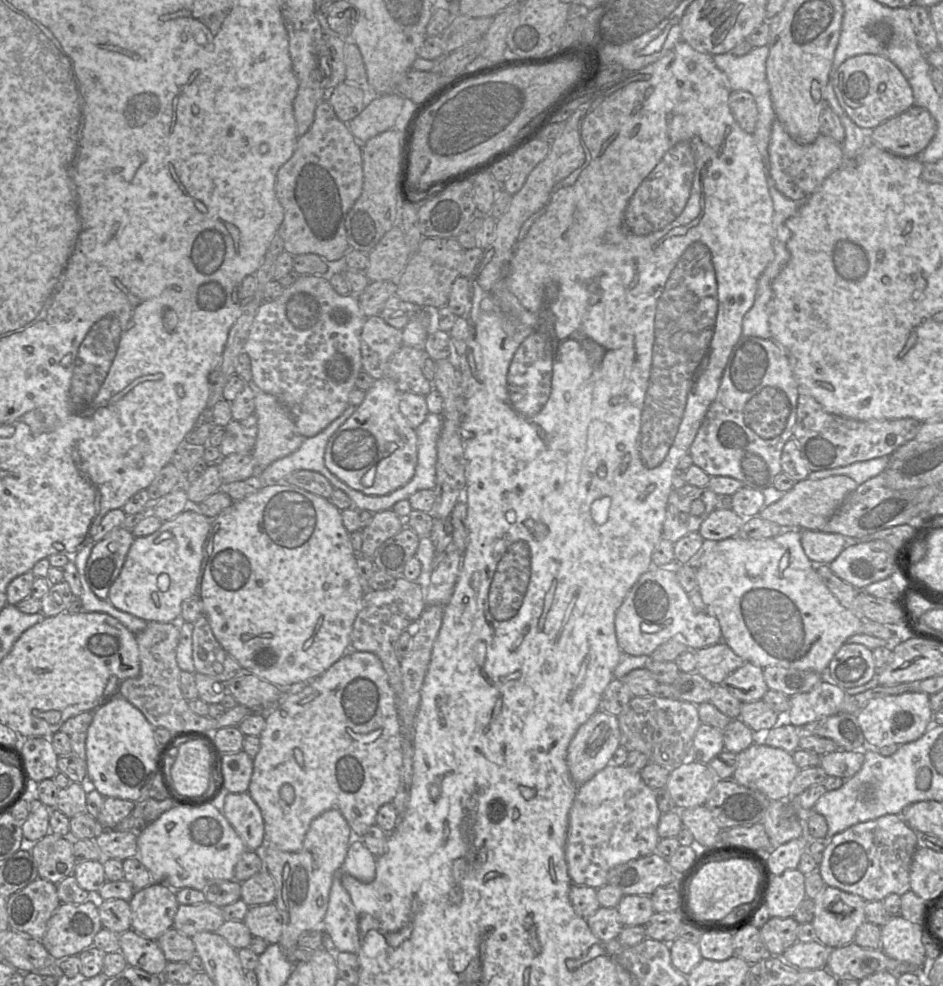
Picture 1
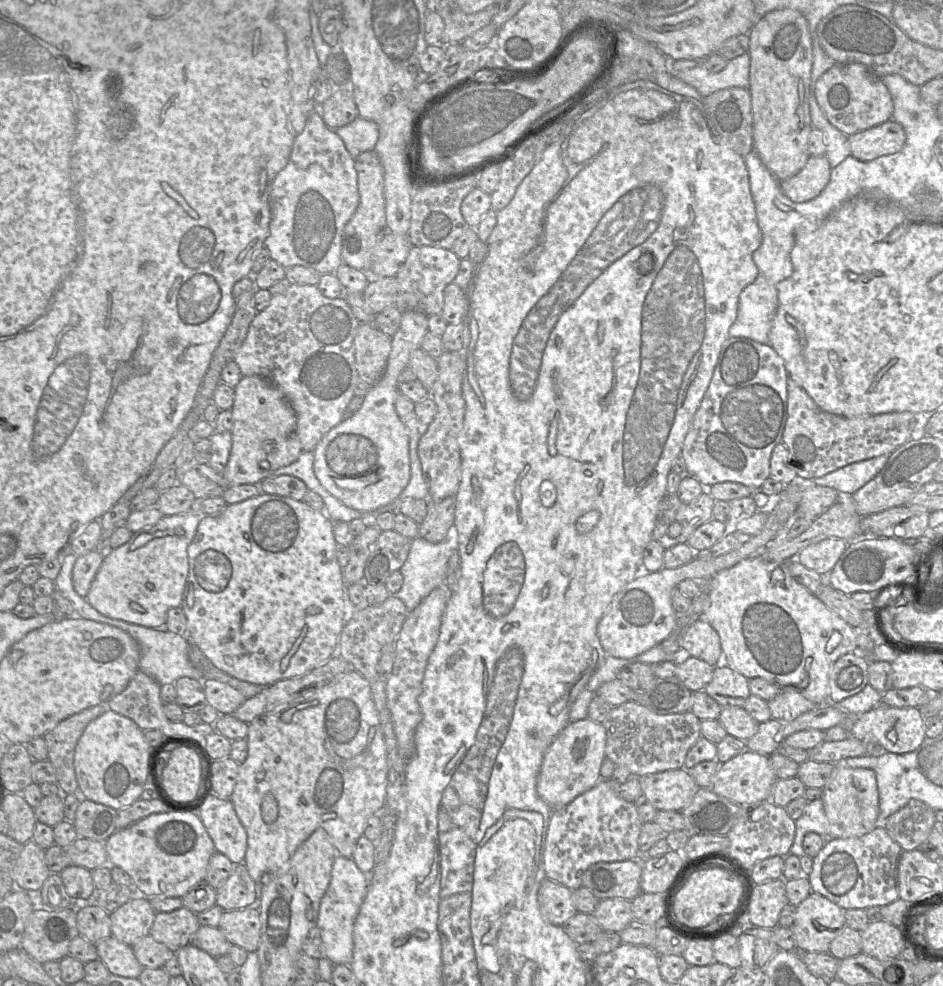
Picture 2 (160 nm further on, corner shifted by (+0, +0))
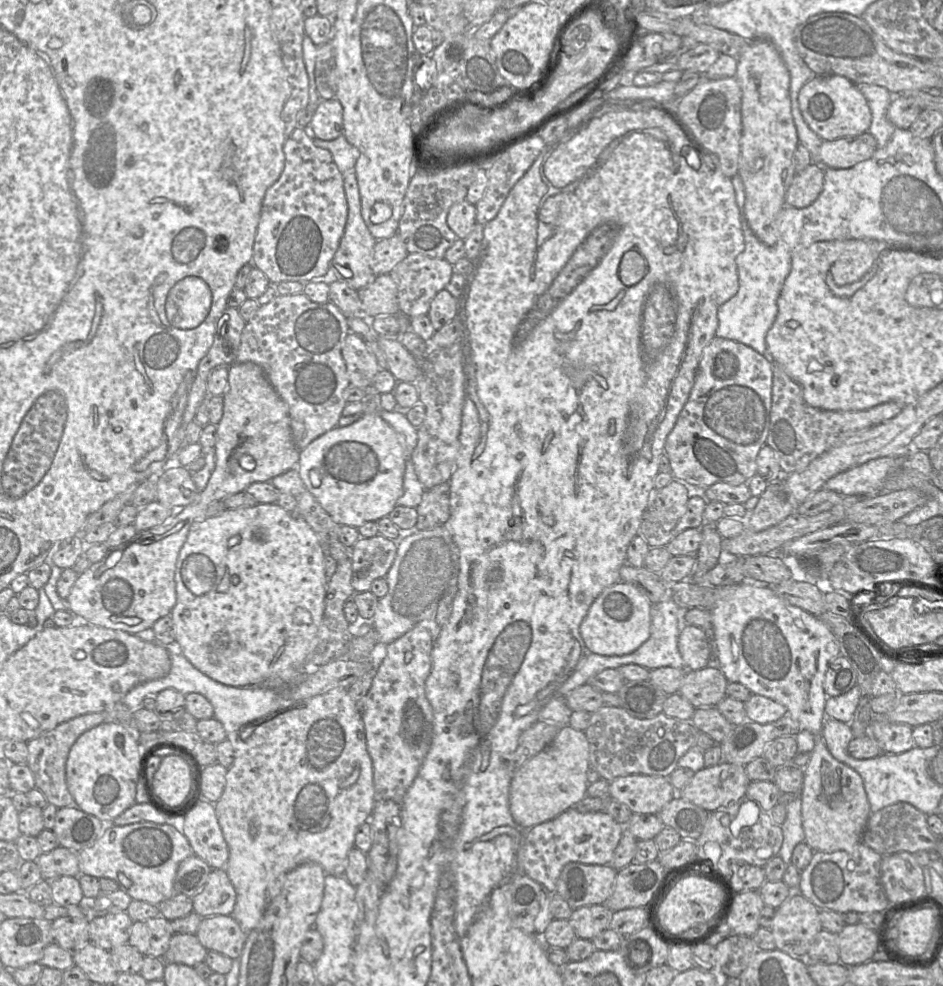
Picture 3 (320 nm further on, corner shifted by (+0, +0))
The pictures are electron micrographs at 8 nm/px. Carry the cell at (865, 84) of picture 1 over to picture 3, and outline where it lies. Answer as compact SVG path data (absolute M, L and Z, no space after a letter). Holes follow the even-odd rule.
M843 76L814 77L801 89L798 105L807 125L823 141L859 136L867 132L872 123L870 107L858 85Z

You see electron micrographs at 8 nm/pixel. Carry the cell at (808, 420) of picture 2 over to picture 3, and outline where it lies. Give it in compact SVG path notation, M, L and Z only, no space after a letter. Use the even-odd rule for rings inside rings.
M773 363L772 406L766 445L774 450L783 475L789 475L794 472L802 472L821 454L840 445L848 437L857 432L893 419L901 412L901 409L902 407L894 402L880 404L864 411L841 412L813 408L804 401L801 386L788 376L779 365Z

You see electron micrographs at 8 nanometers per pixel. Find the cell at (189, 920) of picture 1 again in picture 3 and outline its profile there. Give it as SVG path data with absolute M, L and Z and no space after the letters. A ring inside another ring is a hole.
M158 916L134 922L127 943L136 947L144 956L161 958L168 950L173 935L171 921Z

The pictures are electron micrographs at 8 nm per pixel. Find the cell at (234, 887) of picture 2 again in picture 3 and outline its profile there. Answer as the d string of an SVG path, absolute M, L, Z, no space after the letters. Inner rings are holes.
M224 868L210 872L200 893L192 897L193 912L201 917L230 915L236 903L236 891Z

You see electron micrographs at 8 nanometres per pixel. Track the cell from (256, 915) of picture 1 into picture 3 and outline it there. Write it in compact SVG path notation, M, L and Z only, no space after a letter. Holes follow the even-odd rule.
M231 915L202 918L195 933L208 951L216 951L232 959L240 958L247 934Z

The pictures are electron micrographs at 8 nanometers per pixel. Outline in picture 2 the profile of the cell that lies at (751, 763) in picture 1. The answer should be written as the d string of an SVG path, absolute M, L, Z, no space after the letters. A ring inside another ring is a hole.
M745 750L721 764L710 789L737 804L769 799L777 776L770 755Z

